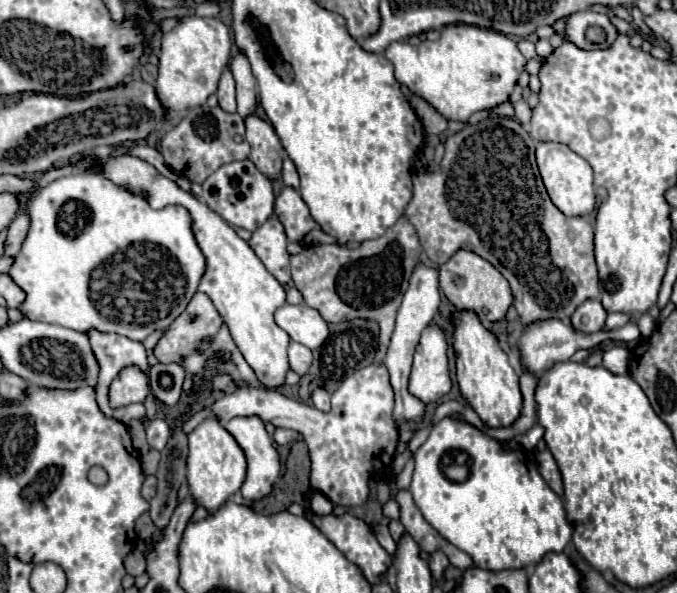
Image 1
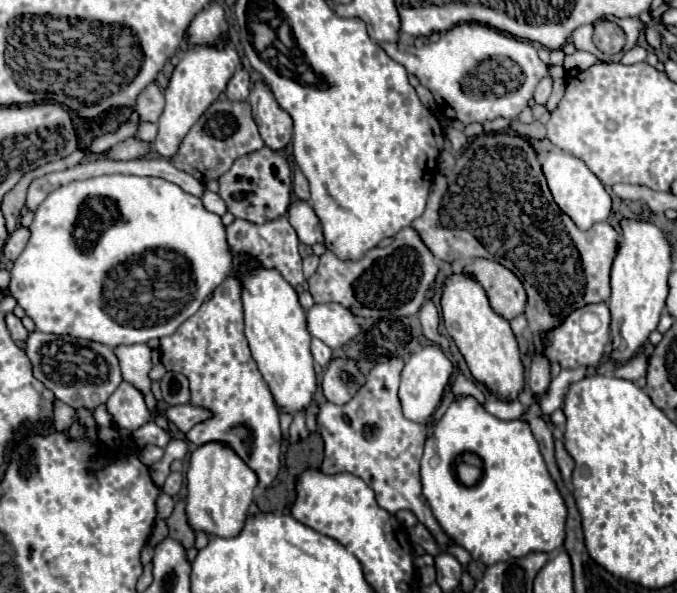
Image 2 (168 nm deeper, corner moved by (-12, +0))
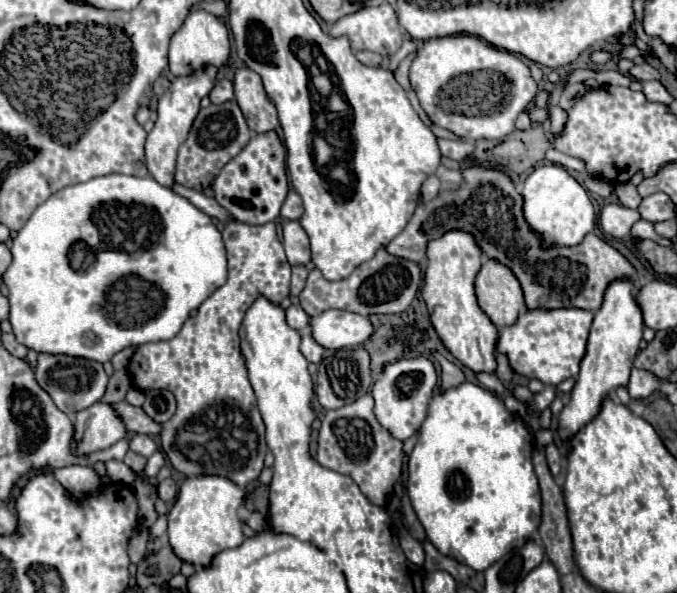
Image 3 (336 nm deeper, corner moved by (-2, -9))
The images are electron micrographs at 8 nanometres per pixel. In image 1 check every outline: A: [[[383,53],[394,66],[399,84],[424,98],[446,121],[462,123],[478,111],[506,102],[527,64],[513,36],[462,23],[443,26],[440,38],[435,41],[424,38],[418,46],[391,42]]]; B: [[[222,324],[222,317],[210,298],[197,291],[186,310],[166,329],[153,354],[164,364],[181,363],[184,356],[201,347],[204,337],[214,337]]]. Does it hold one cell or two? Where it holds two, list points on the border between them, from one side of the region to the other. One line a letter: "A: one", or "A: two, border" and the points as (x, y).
A: one
B: one

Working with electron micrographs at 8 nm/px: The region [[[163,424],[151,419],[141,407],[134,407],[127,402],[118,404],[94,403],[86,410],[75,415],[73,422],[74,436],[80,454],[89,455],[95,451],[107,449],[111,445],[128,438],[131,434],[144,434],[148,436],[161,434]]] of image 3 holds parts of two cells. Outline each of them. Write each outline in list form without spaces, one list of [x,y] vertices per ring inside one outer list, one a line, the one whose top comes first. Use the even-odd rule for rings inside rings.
[[[94,403],[75,415],[74,436],[80,454],[89,455],[107,449],[111,445],[129,437],[122,417],[114,404]]]
[[[127,402],[114,404],[116,412],[122,417],[128,430],[131,434],[144,434],[148,436],[161,434],[163,424],[151,419],[141,407],[134,407]]]

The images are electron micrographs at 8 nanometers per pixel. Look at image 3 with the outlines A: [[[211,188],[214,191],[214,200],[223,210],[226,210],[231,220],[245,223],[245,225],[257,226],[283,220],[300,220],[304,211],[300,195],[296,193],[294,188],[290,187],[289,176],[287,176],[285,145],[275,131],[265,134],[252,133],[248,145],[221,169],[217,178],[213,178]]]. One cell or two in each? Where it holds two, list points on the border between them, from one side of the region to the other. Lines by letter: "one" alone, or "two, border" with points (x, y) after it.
A: two, border (290, 187), (281, 204), (279, 211), (280, 220)

